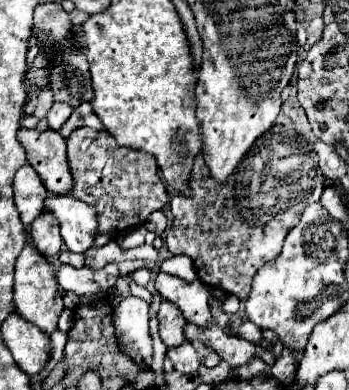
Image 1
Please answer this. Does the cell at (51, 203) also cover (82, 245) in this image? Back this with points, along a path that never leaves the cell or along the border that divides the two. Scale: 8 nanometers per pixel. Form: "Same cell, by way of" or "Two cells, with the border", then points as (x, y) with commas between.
Same cell, by way of (73, 222), (80, 236), (85, 243)

